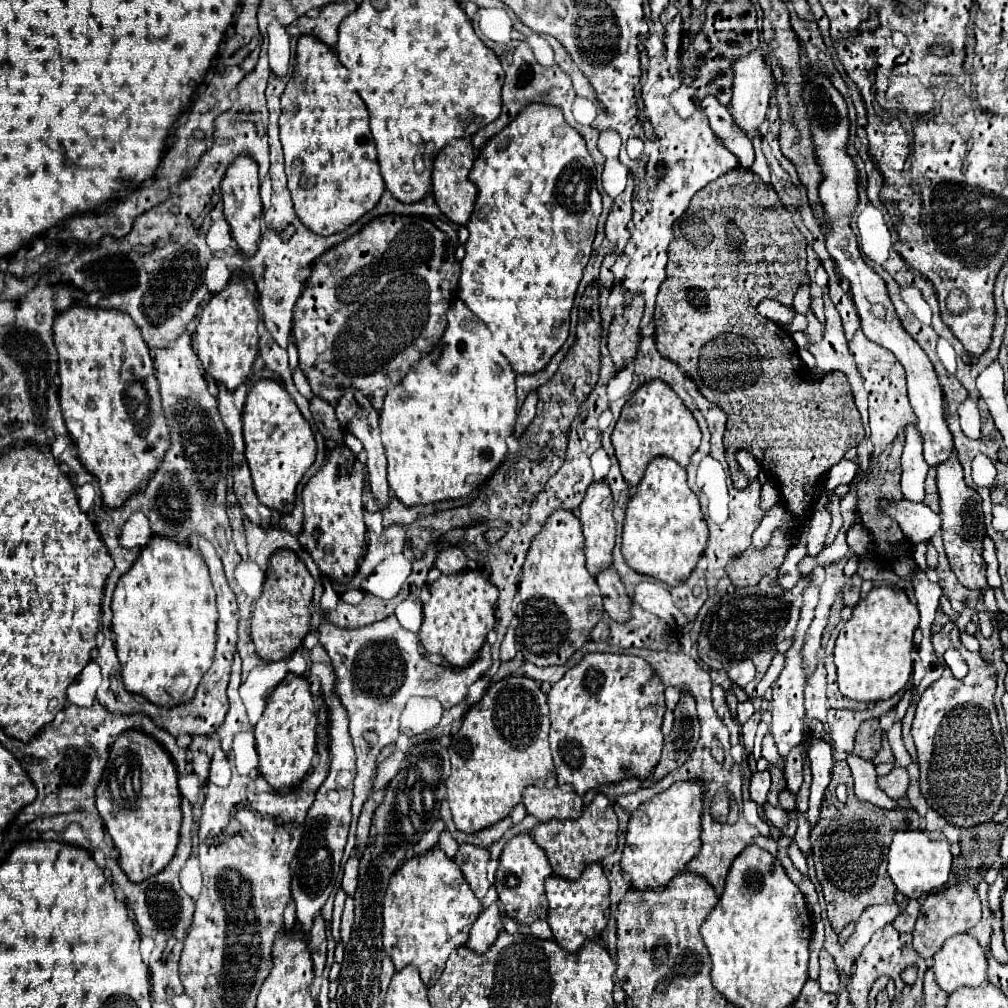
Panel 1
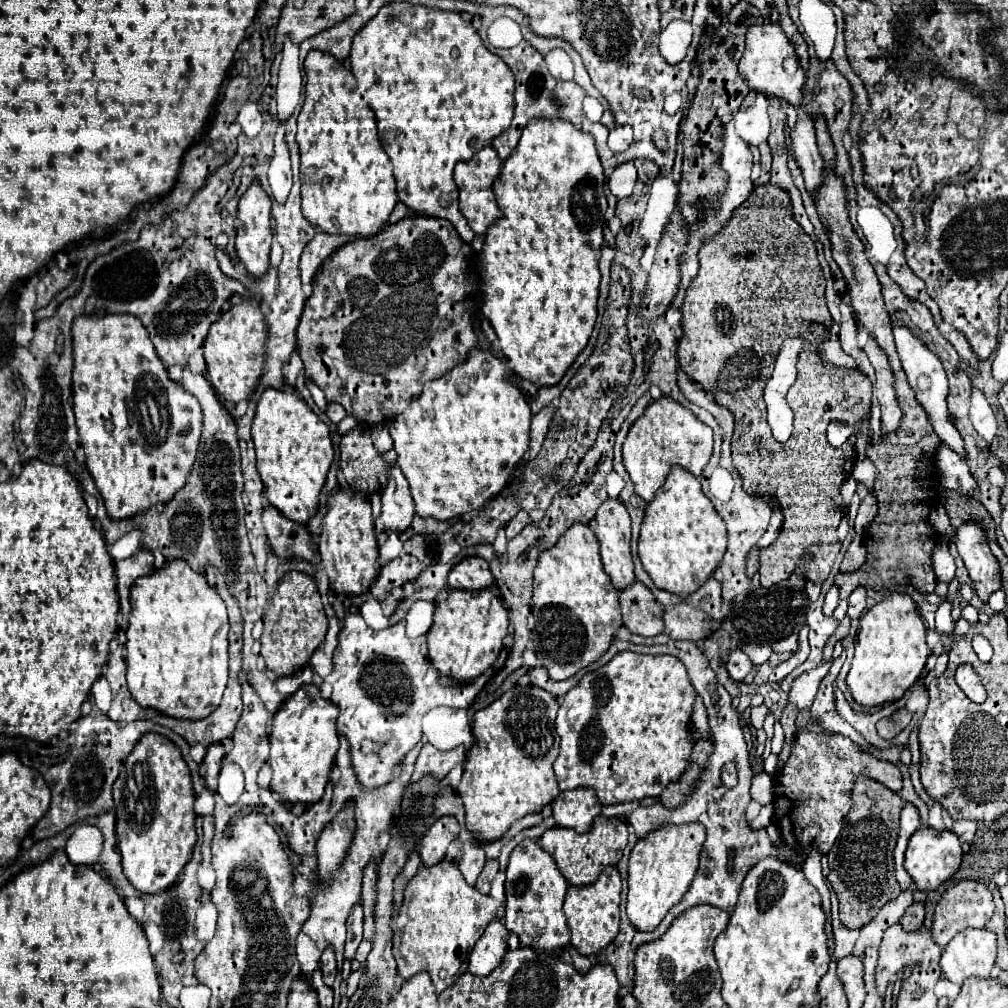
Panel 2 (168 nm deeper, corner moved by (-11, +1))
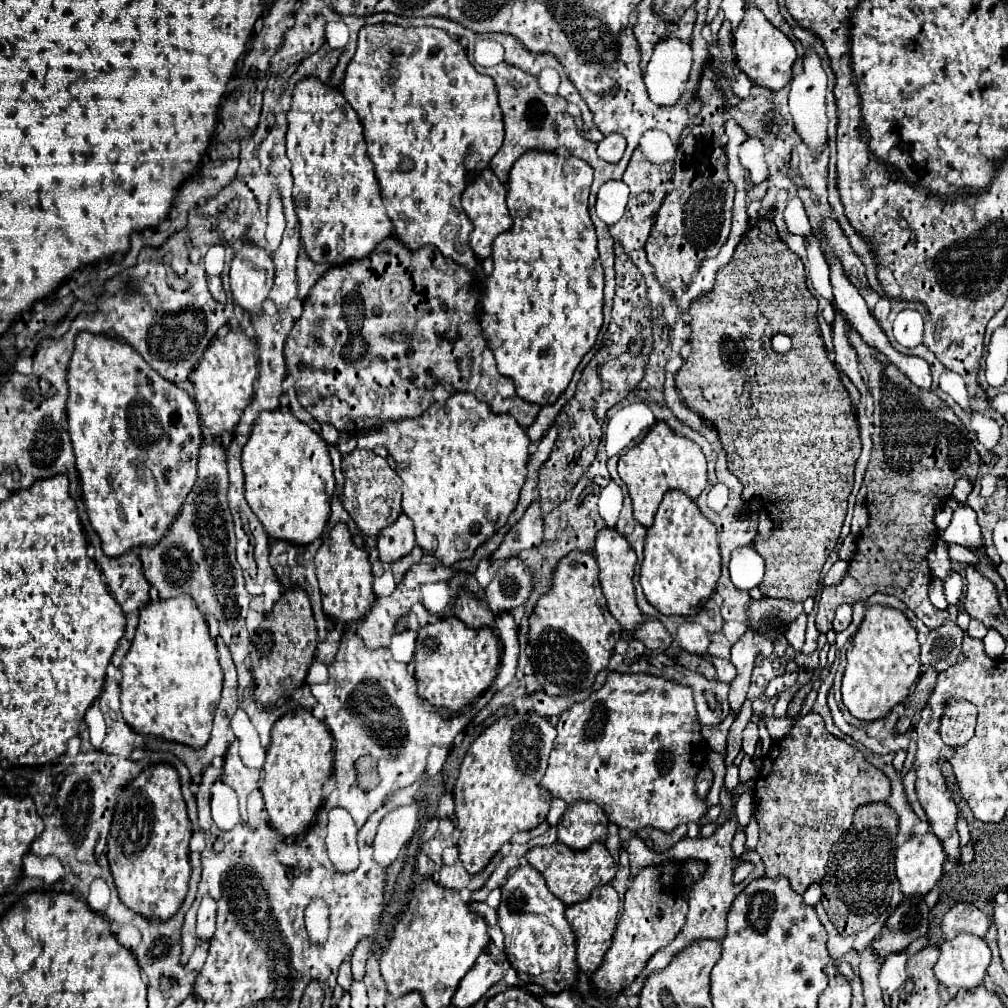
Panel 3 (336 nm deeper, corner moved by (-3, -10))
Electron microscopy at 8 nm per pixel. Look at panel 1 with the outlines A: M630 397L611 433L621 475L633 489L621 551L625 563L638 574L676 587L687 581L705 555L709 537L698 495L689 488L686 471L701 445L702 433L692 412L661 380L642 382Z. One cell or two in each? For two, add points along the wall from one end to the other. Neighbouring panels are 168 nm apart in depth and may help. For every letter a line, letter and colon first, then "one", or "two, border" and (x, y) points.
A: two, border (685, 468), (672, 457), (659, 455), (645, 468), (644, 474), (633, 490)

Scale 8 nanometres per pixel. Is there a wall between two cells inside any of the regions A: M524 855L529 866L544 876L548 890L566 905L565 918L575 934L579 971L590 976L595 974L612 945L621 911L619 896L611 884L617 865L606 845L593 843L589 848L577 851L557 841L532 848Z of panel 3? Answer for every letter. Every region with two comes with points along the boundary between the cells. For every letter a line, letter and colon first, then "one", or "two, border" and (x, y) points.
A: two, border (610, 883), (599, 885), (585, 899), (566, 907)

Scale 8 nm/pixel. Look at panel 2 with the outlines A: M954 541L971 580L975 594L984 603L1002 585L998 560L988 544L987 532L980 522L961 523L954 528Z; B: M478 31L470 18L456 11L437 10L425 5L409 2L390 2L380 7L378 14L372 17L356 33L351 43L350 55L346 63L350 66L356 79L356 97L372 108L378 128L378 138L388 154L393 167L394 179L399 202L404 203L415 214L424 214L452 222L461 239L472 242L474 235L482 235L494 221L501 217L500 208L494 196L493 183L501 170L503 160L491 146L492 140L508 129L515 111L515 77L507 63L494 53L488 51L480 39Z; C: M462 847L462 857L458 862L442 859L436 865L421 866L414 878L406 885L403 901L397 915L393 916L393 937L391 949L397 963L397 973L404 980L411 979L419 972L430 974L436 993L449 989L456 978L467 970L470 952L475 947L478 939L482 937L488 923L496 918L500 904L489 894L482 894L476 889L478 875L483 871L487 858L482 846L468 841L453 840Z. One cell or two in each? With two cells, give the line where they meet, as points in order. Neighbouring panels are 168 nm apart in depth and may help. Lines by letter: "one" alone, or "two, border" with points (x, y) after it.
A: one
B: two, border (490, 144), (467, 160), (460, 160), (452, 172), (459, 211), (475, 234)
C: two, border (457, 863), (463, 878), (474, 887)

